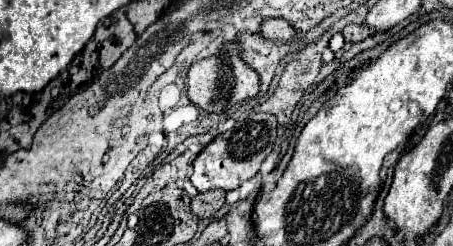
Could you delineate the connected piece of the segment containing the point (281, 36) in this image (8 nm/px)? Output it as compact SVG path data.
M271 18L271 20L265 20L263 22L263 34L275 42L287 42L289 38L295 36L295 30L289 22L285 20L277 20L277 18Z

